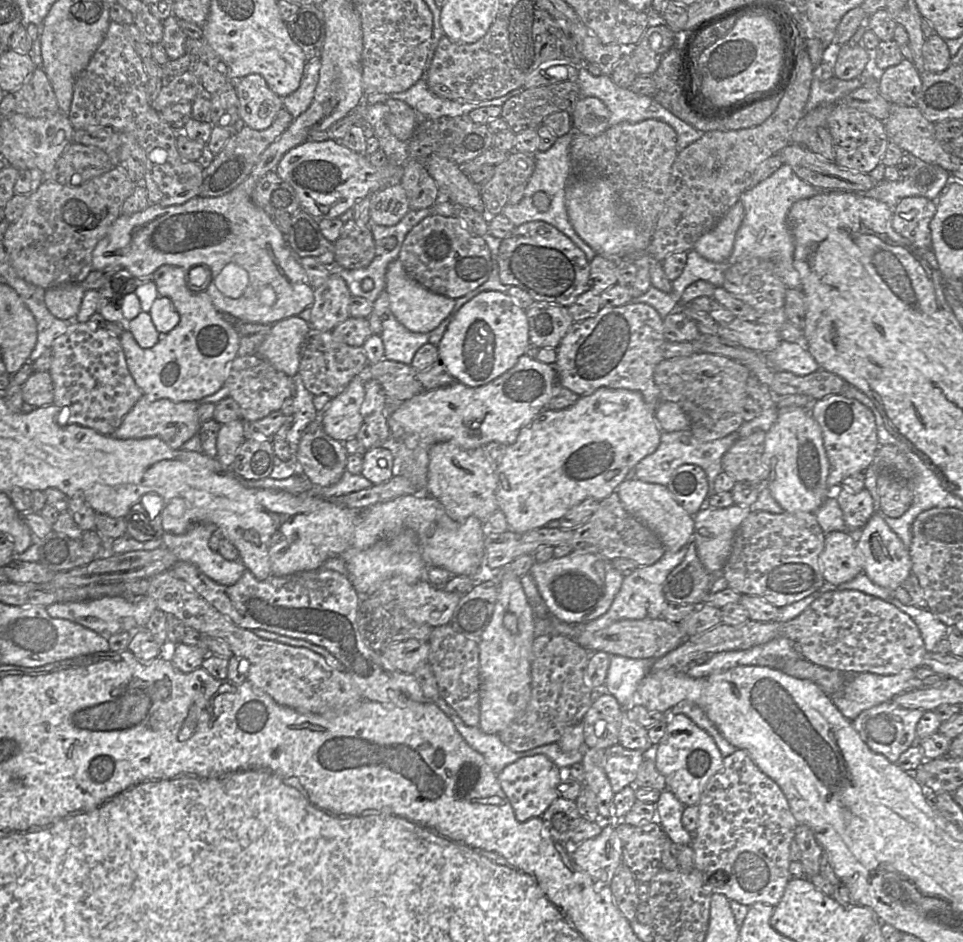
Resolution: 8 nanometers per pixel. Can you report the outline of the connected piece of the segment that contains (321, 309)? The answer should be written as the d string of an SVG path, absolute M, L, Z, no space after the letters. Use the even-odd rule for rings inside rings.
M338 272L314 289L309 325L311 332L332 331L338 324L350 317L351 293Z

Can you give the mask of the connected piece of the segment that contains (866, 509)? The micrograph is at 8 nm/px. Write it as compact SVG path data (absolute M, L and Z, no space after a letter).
M840 487L832 494L842 510L844 522L848 532L856 535L874 514L874 501L867 489L858 493L851 493Z

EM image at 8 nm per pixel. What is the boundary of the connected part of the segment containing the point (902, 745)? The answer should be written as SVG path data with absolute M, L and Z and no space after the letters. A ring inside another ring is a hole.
M887 701L861 712L852 725L873 752L896 763L901 754L918 741L916 726L924 712L921 709L905 709L893 701Z

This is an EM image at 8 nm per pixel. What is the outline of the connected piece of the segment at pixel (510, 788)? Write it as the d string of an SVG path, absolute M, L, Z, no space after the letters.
M539 754L518 759L506 766L498 775L499 784L507 796L516 819L525 822L534 817L541 817L552 802L559 797L558 784L564 776L547 756Z

